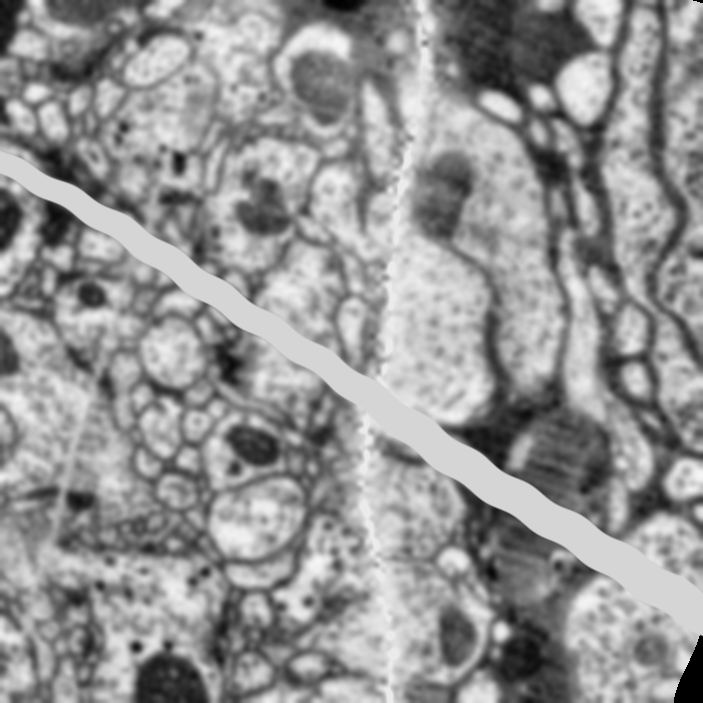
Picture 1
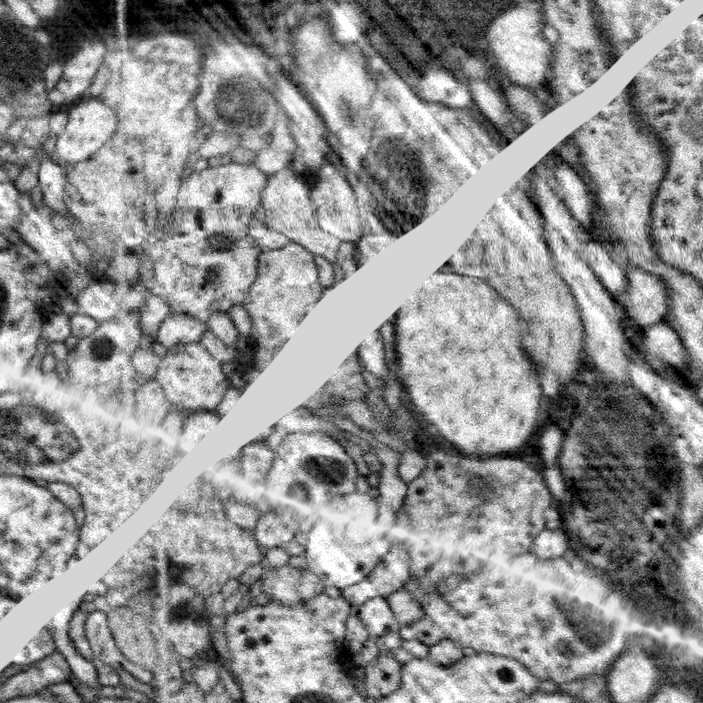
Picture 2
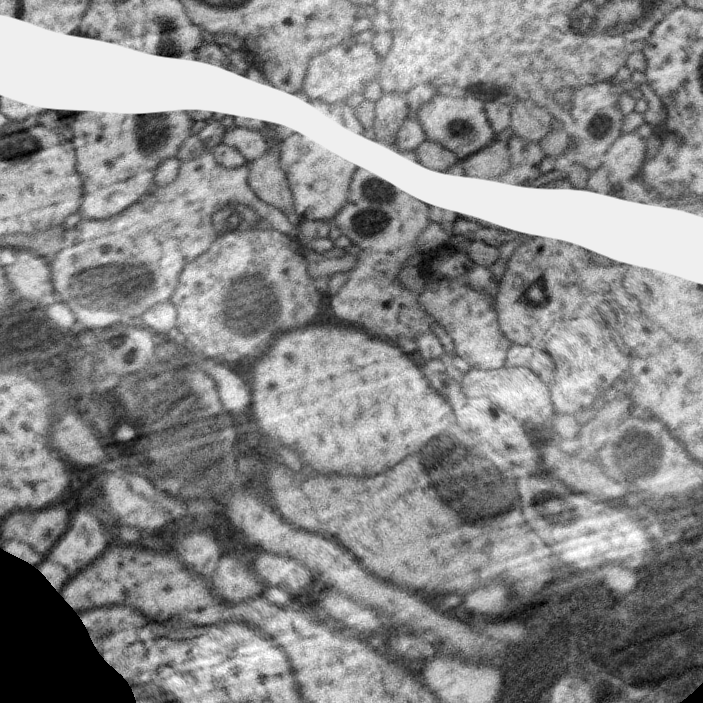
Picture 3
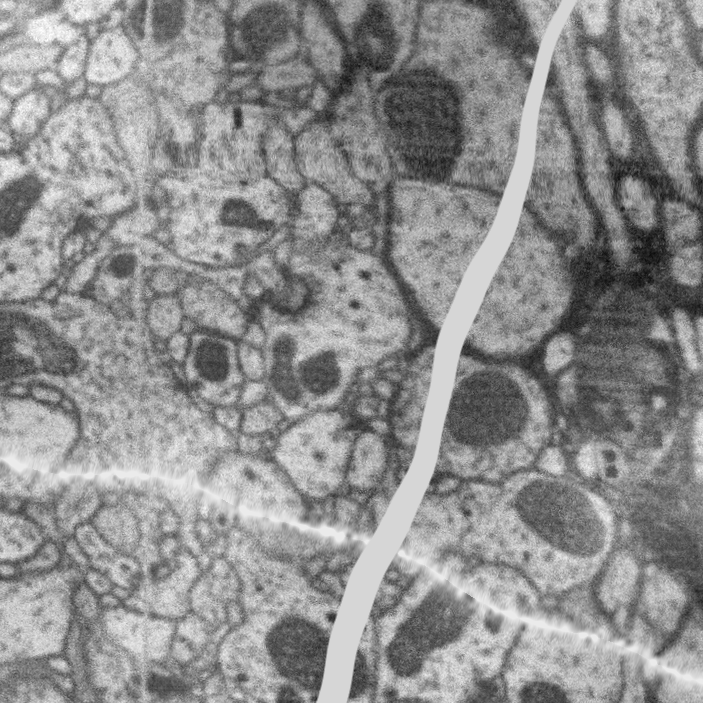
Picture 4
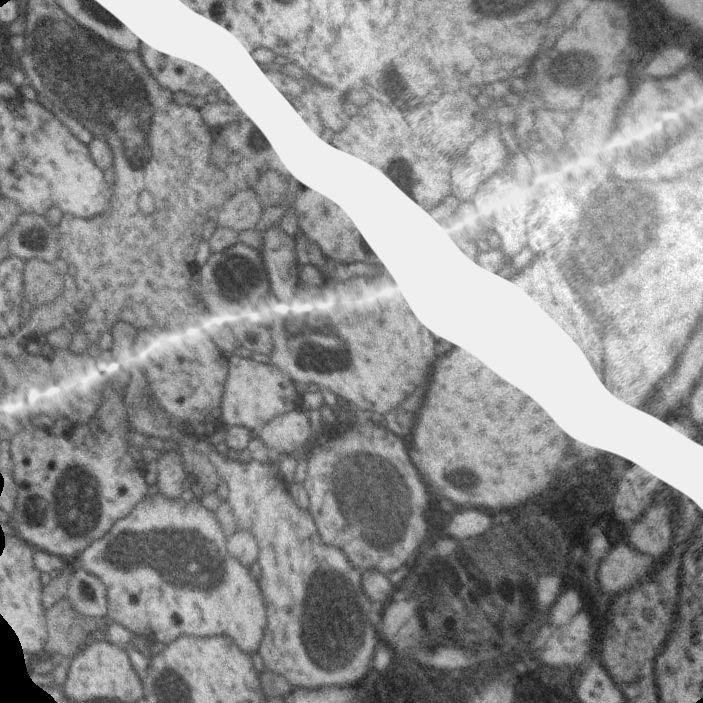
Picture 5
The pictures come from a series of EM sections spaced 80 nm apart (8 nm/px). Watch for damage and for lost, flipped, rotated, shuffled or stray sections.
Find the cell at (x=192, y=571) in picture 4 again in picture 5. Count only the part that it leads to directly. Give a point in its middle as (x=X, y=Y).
(x=20, y=371)

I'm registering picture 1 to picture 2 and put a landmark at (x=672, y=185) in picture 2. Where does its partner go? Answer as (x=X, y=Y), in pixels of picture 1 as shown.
(x=694, y=238)

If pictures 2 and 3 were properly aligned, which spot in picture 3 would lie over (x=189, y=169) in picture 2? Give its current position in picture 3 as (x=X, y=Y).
(x=628, y=369)

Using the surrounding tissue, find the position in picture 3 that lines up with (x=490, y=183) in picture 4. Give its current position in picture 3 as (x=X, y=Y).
(x=385, y=484)

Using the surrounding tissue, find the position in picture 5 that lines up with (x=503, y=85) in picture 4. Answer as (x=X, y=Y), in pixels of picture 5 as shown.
(x=681, y=275)

